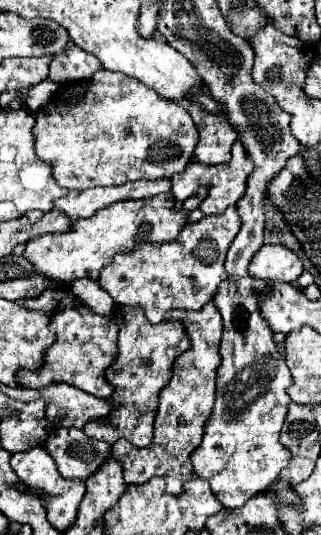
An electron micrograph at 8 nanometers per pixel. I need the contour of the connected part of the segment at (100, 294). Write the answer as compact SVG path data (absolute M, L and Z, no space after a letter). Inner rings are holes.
M80 279L76 283L70 283L68 289L98 315L110 315L114 311L114 299L92 279Z

